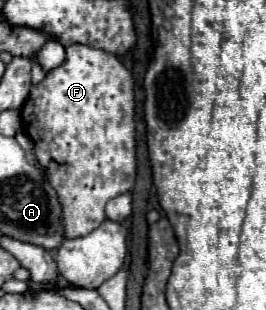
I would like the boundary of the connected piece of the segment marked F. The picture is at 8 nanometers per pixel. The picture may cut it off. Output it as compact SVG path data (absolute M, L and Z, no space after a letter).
M71 45L71 47L67 47L67 61L61 67L49 71L39 85L31 87L31 95L25 103L25 107L21 109L23 129L27 131L31 141L35 143L35 153L37 153L41 169L45 171L47 181L57 191L57 197L59 197L59 203L61 203L61 221L63 221L65 239L83 237L83 235L91 233L93 229L97 229L105 221L105 203L109 199L113 199L117 195L123 195L123 193L129 193L133 189L133 183L135 183L135 121L133 121L133 115L135 115L135 95L133 95L131 71L119 61L119 57L115 57L115 55L111 55L103 49L89 47L89 45Z

